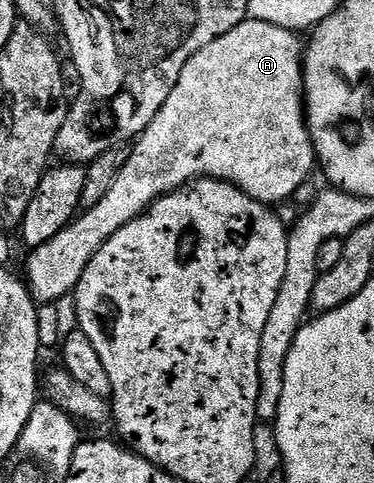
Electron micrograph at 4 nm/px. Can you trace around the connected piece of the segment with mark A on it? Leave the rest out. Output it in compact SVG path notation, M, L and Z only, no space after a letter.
M251 18L242 21L238 26L234 26L234 30L230 30L230 34L222 34L222 38L214 38L214 42L210 42L210 46L198 50L198 54L194 54L194 58L190 58L190 62L186 62L186 66L178 78L178 86L174 86L174 90L170 90L170 98L166 98L166 106L162 106L162 110L158 110L154 122L150 122L150 126L146 126L144 133L131 145L132 153L126 162L126 167L123 168L122 174L118 174L118 178L114 178L114 186L110 186L106 198L102 198L102 202L98 202L98 206L81 211L71 224L64 227L54 238L50 238L50 242L31 249L27 253L28 276L26 275L26 283L29 292L32 294L32 299L41 305L51 304L61 300L63 296L75 293L76 284L82 278L90 258L94 258L94 254L98 254L98 250L102 250L102 246L110 238L114 238L114 234L118 234L118 230L122 230L122 226L126 226L132 220L145 215L149 206L166 195L167 192L174 192L177 188L192 183L193 180L201 178L224 180L228 184L238 186L249 196L269 206L279 206L291 201L295 197L298 186L309 183L311 176L308 175L311 174L312 167L315 169L318 164L316 151L312 145L312 136L308 133L308 121L306 119L306 101L304 99L305 51L305 41L297 33L286 30L282 26L274 26L270 22L262 22Z

